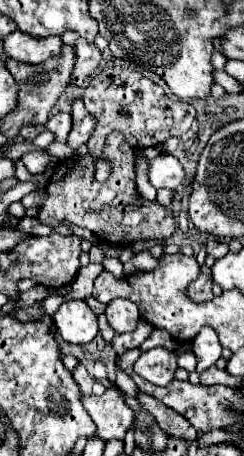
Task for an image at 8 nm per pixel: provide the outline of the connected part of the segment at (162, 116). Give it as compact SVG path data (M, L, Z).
M120 64L102 68L102 72L96 74L84 88L82 100L86 104L86 110L96 118L96 128L86 142L88 152L96 158L104 150L104 142L110 132L124 134L126 142L132 148L148 148L166 142L170 136L182 136L184 132L188 132L196 116L194 106L174 94L168 94L162 86L154 84L140 70Z

